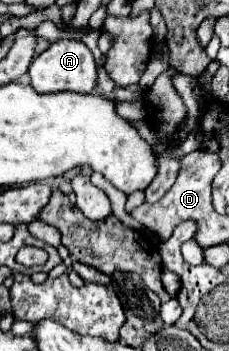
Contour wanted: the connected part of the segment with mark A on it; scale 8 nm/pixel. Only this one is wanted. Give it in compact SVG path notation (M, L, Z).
M57 40L53 42L43 54L37 54L29 66L29 76L31 76L31 86L37 92L79 92L79 94L91 94L95 82L97 82L97 72L95 72L95 60L91 50L81 42L81 40Z

